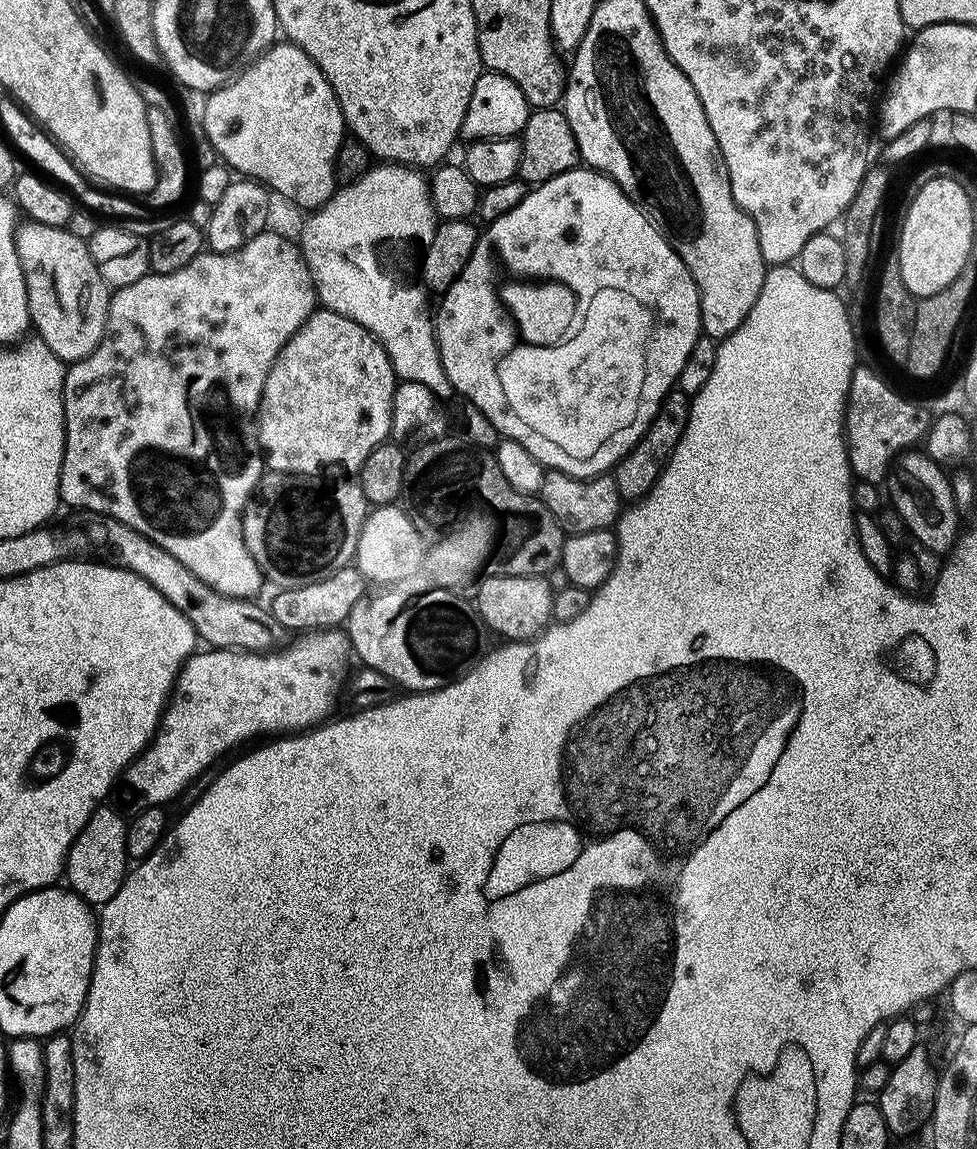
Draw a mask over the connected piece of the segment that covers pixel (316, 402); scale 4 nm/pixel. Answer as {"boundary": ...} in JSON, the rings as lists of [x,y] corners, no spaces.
{"boundary":[[[321,307],[313,312],[306,323],[292,335],[290,342],[286,342],[286,346],[280,351],[275,362],[272,363],[272,369],[266,378],[258,423],[260,426],[260,446],[264,453],[267,467],[273,472],[301,472],[303,476],[314,476],[327,473],[327,468],[345,468],[348,471],[345,473],[359,473],[360,467],[366,462],[366,458],[370,457],[371,452],[376,447],[389,439],[392,431],[392,399],[394,398],[394,390],[398,379],[386,350],[358,322],[352,321],[348,317],[343,317],[342,314],[331,307],[330,309],[323,308]]]}

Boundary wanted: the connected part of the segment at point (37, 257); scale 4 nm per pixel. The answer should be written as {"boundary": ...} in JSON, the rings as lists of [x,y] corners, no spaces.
{"boundary":[[[33,220],[21,223],[16,230],[18,262],[25,275],[26,298],[28,299],[28,319],[31,327],[44,339],[43,347],[60,362],[85,360],[104,341],[104,331],[108,329],[108,302],[110,289],[98,274],[90,258],[87,243],[70,234],[67,227],[55,228],[39,224]]]}

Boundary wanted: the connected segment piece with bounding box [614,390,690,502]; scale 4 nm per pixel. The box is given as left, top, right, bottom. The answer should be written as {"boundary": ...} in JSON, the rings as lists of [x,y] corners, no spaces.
{"boundary":[[[671,390],[666,393],[649,428],[642,434],[642,438],[616,463],[614,475],[621,501],[635,502],[648,495],[654,482],[659,478],[661,470],[664,469],[665,462],[670,458],[674,446],[678,446],[678,442],[686,430],[689,403],[690,398],[685,392]]]}

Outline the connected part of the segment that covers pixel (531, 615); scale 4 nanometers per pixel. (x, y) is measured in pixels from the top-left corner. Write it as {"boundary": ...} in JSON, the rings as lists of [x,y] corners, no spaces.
{"boundary":[[[486,576],[475,589],[474,607],[479,619],[508,642],[528,642],[549,627],[554,589],[542,576]]]}

